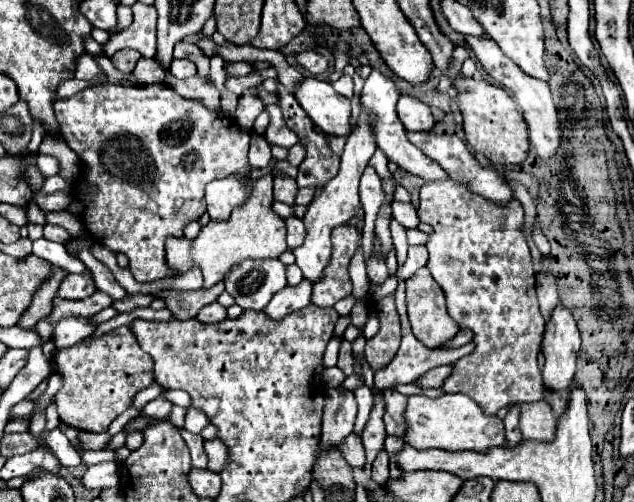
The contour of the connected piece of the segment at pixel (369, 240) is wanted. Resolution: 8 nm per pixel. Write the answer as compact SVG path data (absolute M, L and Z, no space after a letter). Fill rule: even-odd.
M367 166L363 176L361 176L361 184L359 184L359 198L365 210L365 226L363 226L363 258L365 262L371 256L371 248L373 248L373 222L377 218L377 212L381 208L381 204L385 202L385 192L381 186L381 180L375 172L375 168Z

